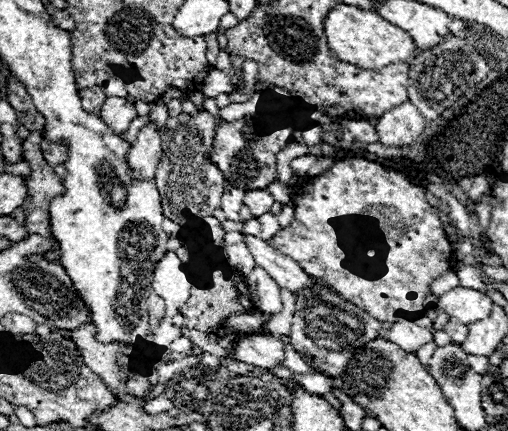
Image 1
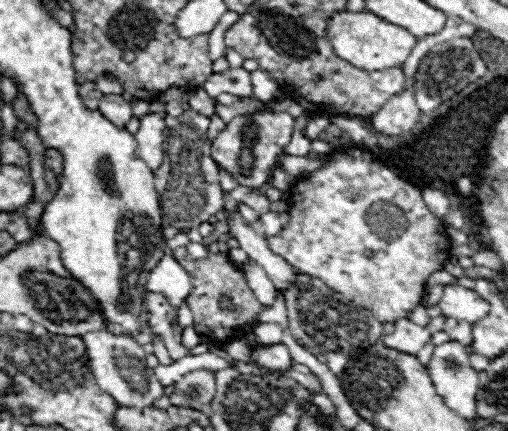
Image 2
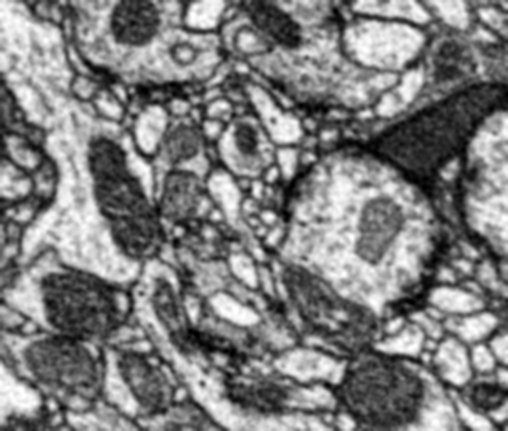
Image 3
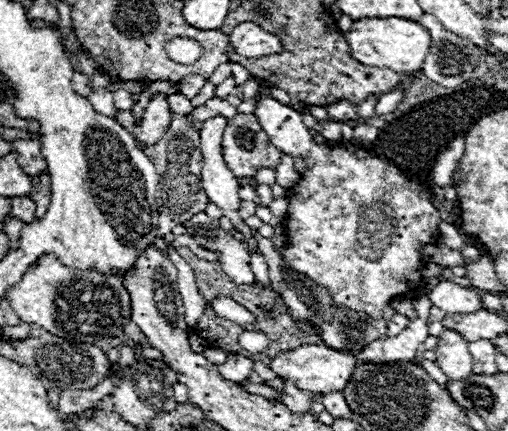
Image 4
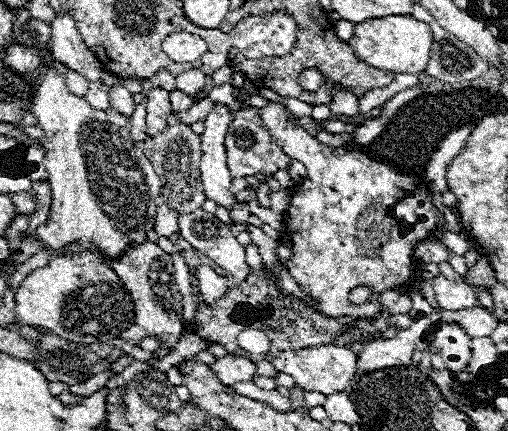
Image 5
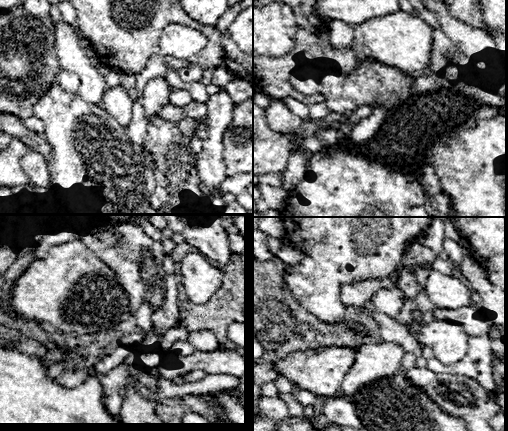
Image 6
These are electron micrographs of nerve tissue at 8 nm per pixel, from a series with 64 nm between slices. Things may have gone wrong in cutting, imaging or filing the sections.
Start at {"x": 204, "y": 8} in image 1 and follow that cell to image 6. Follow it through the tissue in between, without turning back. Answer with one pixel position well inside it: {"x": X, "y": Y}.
{"x": 205, "y": 5}

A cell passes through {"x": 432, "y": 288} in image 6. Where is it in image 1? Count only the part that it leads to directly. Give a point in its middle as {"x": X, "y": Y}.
{"x": 465, "y": 305}

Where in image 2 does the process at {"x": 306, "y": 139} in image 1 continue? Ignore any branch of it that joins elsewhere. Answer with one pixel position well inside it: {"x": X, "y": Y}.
{"x": 315, "y": 128}

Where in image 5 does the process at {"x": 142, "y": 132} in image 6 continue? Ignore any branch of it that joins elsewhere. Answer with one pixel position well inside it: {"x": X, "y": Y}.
{"x": 138, "y": 125}

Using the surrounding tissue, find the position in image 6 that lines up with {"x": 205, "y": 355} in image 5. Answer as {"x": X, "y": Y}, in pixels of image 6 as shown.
{"x": 195, "y": 346}

